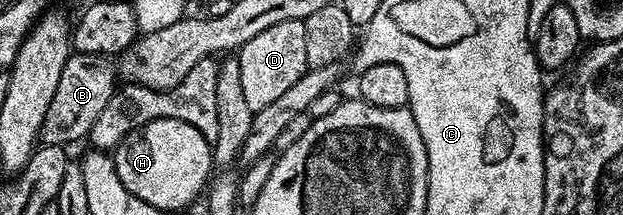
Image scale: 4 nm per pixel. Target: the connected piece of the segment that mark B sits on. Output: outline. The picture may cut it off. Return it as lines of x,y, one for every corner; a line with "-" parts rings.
101,54
71,57
61,72
53,104
49,104
49,112
45,112
43,127
39,132
42,145
66,147
67,142
75,142
78,138
86,139
97,116
101,116
101,111
105,104
109,104
116,89
117,66
110,57

